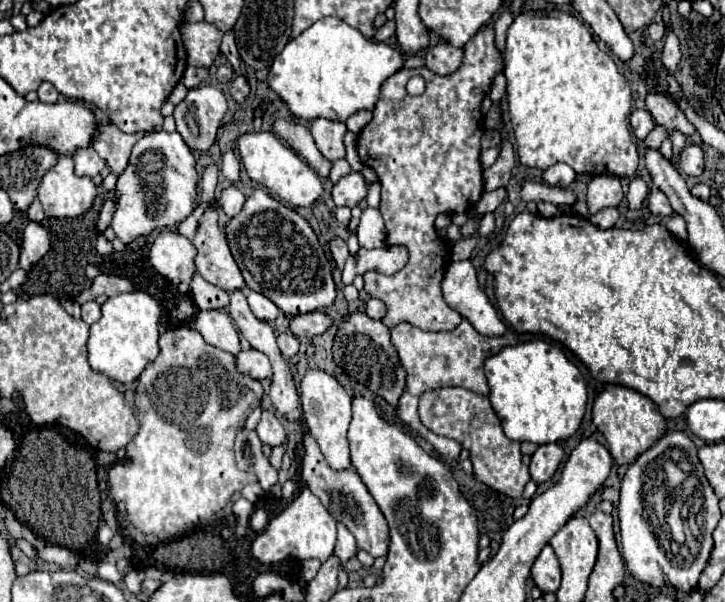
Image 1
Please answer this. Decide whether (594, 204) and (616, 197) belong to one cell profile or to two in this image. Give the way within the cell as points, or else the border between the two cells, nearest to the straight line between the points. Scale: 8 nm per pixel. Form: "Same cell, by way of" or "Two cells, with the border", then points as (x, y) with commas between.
Same cell, by way of (599, 202)

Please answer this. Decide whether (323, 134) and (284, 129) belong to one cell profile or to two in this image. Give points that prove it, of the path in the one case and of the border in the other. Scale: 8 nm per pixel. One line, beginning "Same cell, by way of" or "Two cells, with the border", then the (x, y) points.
Two cells, with the border (309, 125), (311, 128), (311, 134), (313, 135), (318, 151), (320, 151), (320, 153), (326, 159), (328, 159), (328, 161), (331, 162)

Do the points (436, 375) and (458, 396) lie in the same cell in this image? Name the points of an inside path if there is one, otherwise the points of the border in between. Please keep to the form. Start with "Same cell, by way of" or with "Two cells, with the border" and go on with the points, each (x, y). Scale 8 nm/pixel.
Two cells, with the border (463, 449), (454, 439), (439, 436), (437, 433), (430, 431), (420, 421), (420, 397), (426, 391), (444, 387), (465, 387), (480, 395), (488, 396)

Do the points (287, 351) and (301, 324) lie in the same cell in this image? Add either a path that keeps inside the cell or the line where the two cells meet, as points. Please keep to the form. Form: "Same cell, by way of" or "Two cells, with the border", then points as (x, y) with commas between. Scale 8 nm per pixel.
Two cells, with the border (289, 330), (294, 335), (297, 335), (297, 338), (299, 338)

